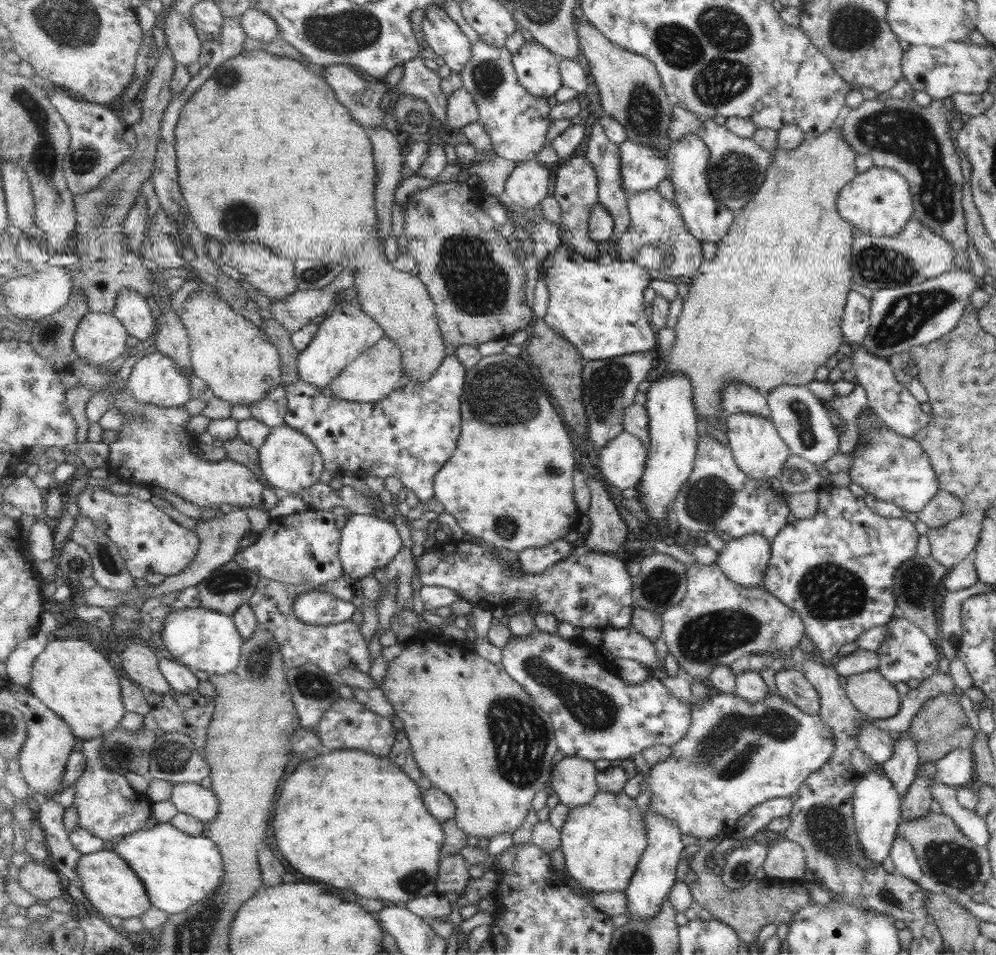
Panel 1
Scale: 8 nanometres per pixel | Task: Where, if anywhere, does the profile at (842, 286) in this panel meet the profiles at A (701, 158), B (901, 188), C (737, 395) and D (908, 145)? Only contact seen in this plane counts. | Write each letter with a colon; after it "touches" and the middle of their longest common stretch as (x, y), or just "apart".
A: touches (728, 231)
B: touches (836, 205)
C: touches (732, 381)
D: touches (846, 142)

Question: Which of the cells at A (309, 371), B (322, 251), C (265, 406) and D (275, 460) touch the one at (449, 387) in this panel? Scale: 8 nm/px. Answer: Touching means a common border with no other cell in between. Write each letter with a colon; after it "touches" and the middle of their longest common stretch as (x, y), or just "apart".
A: touches (310, 383)
B: touches (433, 374)
C: touches (287, 403)
D: touches (310, 439)

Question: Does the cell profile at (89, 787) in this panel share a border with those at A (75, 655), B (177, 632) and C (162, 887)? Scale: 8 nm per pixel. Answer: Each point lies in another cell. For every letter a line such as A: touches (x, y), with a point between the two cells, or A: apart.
A: touches (94, 737)
B: apart
C: touches (132, 832)

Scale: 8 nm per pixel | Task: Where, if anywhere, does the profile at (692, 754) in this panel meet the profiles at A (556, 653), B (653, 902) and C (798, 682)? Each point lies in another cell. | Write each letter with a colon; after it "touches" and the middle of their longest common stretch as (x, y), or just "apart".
A: touches (688, 729)
B: touches (666, 817)
C: touches (796, 706)

